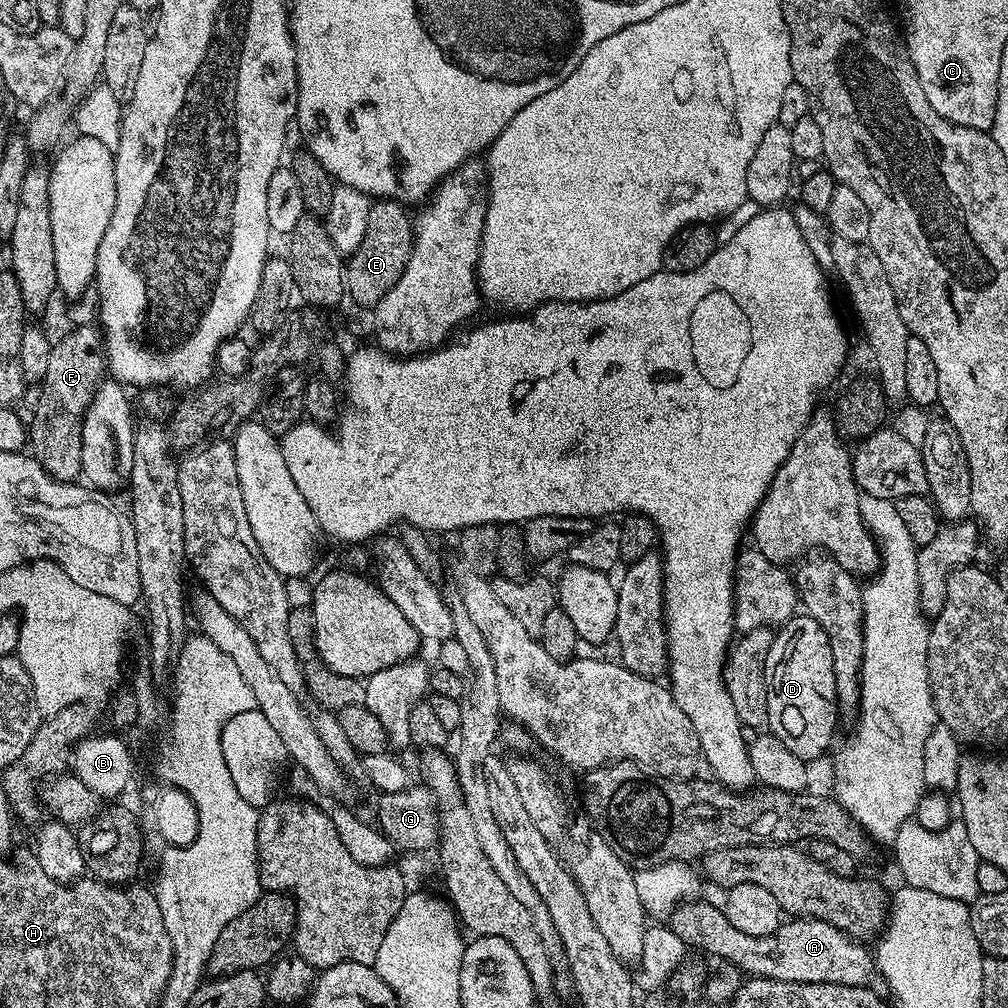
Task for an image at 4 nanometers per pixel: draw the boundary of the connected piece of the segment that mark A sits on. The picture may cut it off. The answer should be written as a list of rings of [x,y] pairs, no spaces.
[[[685,902],[675,909],[676,921],[670,927],[689,945],[697,944],[709,957],[717,956],[728,964],[748,972],[749,977],[761,980],[781,980],[799,984],[841,984],[842,986],[871,985],[872,972],[877,971],[873,953],[867,943],[853,940],[842,930],[825,920],[792,918],[781,923],[774,934],[755,936],[742,934],[726,918],[723,907],[708,912],[701,902]]]

